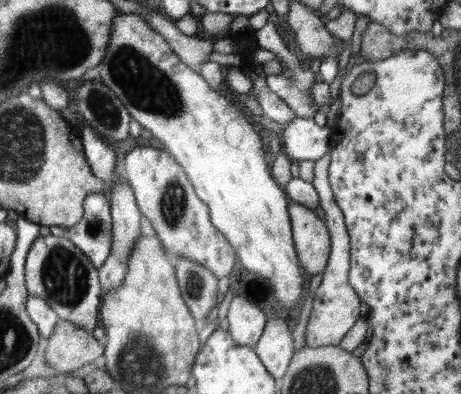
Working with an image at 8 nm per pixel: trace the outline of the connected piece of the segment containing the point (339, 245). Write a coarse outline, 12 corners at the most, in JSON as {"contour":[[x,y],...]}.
{"contour":[[331,155],[313,185],[330,235],[305,346],[340,346],[360,315],[349,285],[350,237],[328,182]]}

